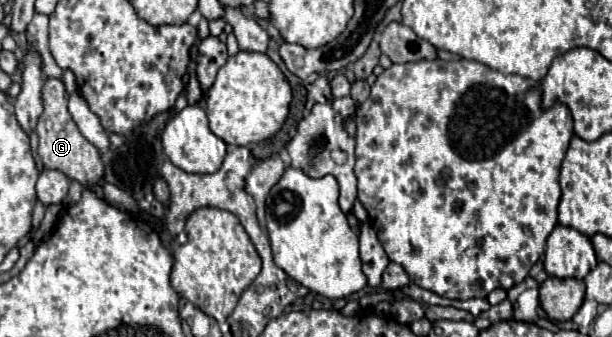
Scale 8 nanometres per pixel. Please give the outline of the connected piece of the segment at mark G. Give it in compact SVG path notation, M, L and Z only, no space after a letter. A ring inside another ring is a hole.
M49 78L43 88L43 106L45 112L39 116L37 122L37 134L39 134L39 158L45 168L59 170L67 174L71 180L77 180L81 186L95 184L103 178L103 160L101 152L79 132L77 124L73 122L69 110L67 110L67 92L61 80Z

